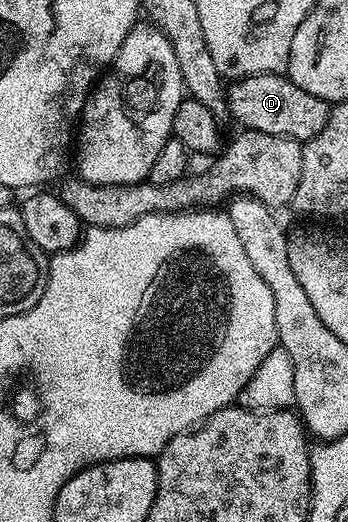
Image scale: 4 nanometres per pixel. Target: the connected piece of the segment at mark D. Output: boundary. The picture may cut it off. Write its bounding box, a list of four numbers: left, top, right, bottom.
[227,73,330,142]

